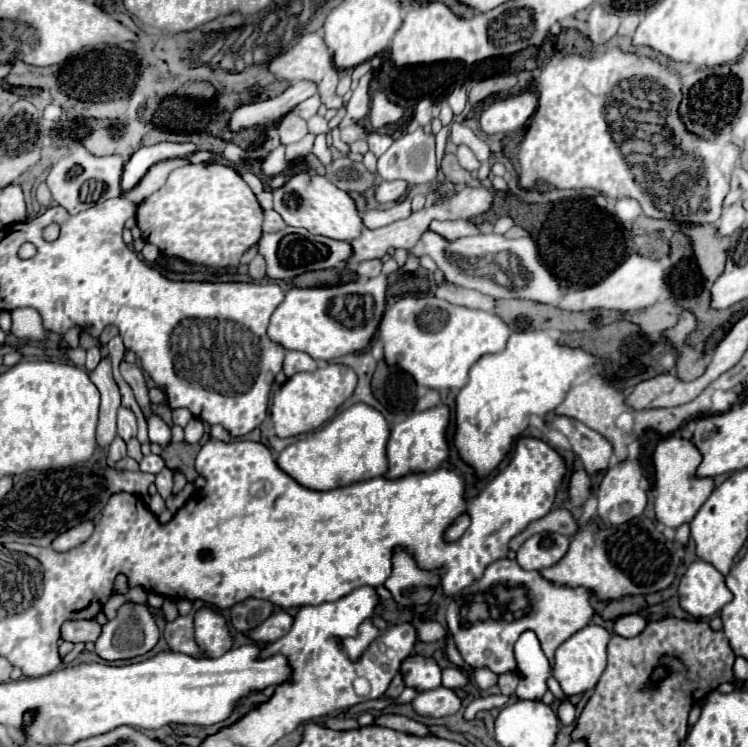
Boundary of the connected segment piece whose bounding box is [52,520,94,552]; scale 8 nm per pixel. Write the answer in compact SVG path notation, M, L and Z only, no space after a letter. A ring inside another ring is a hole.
M84 520L84 522L80 522L78 526L74 526L74 528L66 530L64 534L56 536L56 540L52 542L52 548L58 550L58 552L70 550L70 548L82 544L84 540L88 540L88 536L92 534L92 530L94 530L94 522L92 522L92 520Z

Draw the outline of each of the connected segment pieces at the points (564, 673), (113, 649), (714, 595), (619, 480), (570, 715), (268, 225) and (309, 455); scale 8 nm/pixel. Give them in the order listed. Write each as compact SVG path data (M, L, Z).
M588 624L586 628L572 634L564 644L556 650L556 664L554 664L554 678L560 682L560 688L566 696L582 694L592 690L600 680L602 672L606 670L606 646L610 640L610 632L598 624Z
M124 604L118 610L118 616L114 620L108 620L102 626L102 634L96 640L96 654L106 662L130 660L130 658L136 658L136 656L150 652L158 644L158 640L160 640L160 632L158 632L158 626L154 622L154 616L150 614L148 606Z
M696 560L688 566L678 584L680 606L694 618L708 618L732 600L724 576L708 562Z
M622 460L614 466L610 466L598 486L598 514L604 522L610 524L622 524L634 516L640 516L646 508L646 490L640 484L642 470L636 460Z
M560 700L558 716L560 716L562 724L572 724L576 720L576 708L574 708L574 704L570 700Z
M274 210L264 212L264 232L272 232L274 226L286 226L286 224L284 224L284 220L280 218L278 212L274 212Z
M354 404L342 410L340 414L336 414L322 428L304 436L296 444L284 448L276 464L298 484L310 490L342 488L354 482L384 476L384 472L388 470L388 462L386 462L388 434L390 434L388 422L378 410L366 404Z

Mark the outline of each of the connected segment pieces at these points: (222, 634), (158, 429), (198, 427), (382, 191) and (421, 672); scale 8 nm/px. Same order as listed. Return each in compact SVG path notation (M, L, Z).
M200 608L194 614L194 630L198 646L204 648L204 652L212 658L222 656L232 646L232 638L224 616L212 608Z
M160 416L148 418L148 434L150 434L150 442L158 442L162 446L170 442L170 428Z
M192 418L184 428L184 440L190 444L196 444L202 438L202 434L204 434L204 424L198 418Z
M382 180L378 186L376 186L376 192L374 192L374 196L376 196L376 200L378 202L396 202L398 198L402 198L404 194L406 194L406 188L408 188L408 184L404 182L404 180L392 180L392 182L388 182L388 180Z
M414 656L406 658L402 662L402 672L408 686L414 686L418 690L434 690L440 682L440 666L432 658Z

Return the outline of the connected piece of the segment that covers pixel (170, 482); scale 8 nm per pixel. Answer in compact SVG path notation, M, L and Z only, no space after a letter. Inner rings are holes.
M164 468L164 470L156 476L156 488L158 488L158 492L160 492L164 498L170 496L170 492L172 492L172 488L174 488L174 470L172 470L172 468Z

